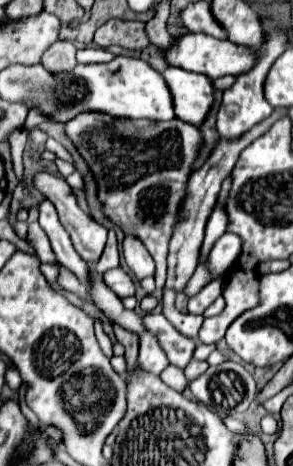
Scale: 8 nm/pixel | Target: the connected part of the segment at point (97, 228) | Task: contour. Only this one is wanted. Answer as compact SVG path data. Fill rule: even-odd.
M47 172L35 174L35 188L55 202L59 220L63 228L69 232L73 248L85 262L97 262L105 242L107 242L107 228L97 224L89 214L85 214L63 178L51 176Z

